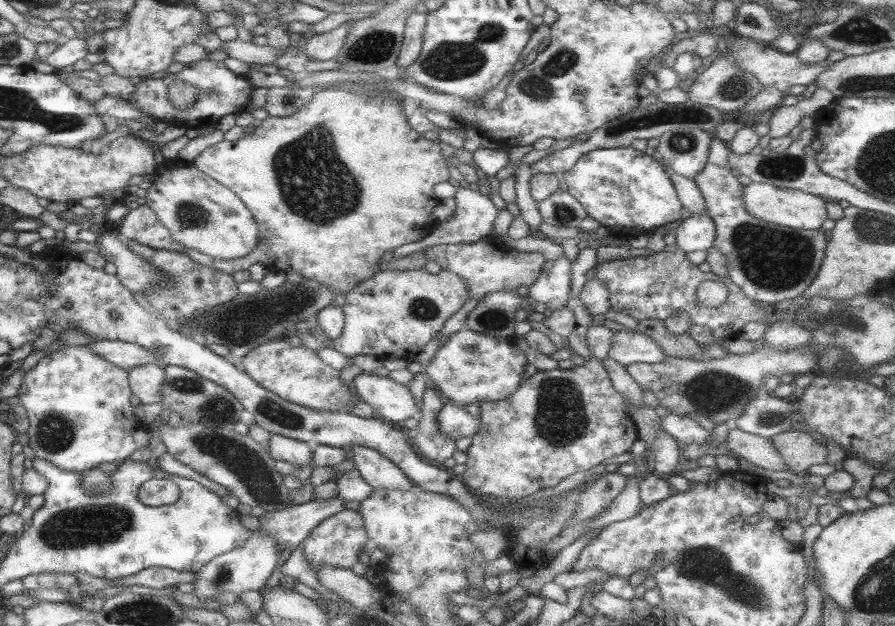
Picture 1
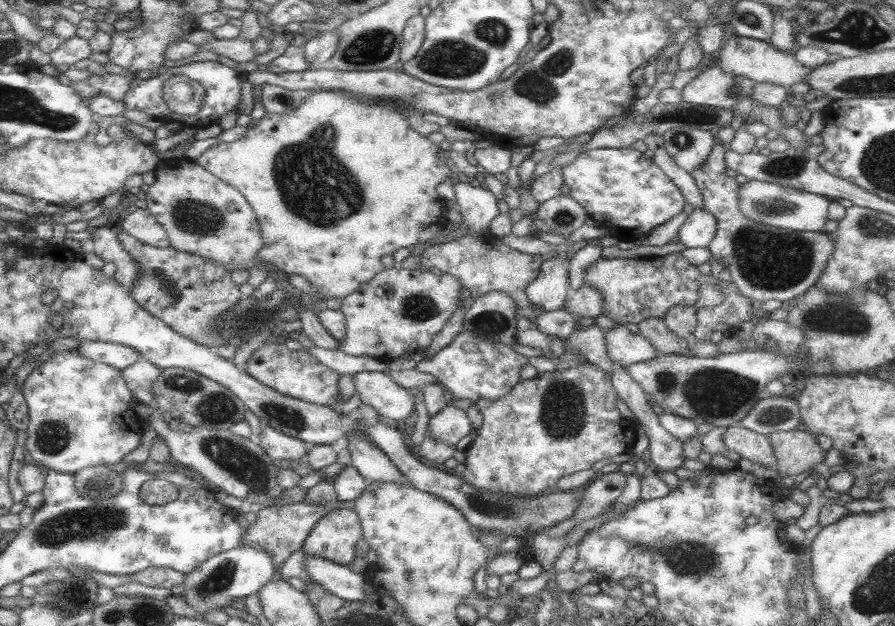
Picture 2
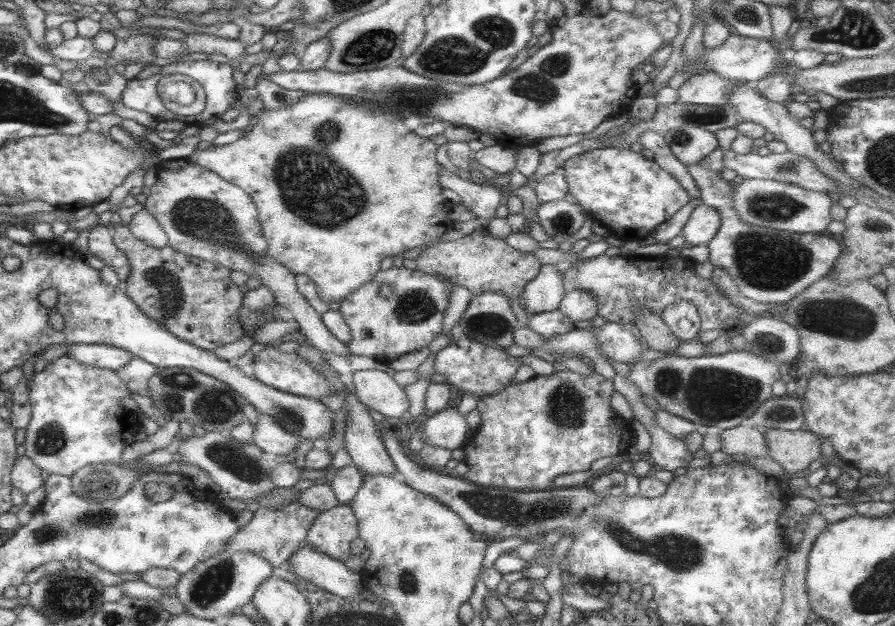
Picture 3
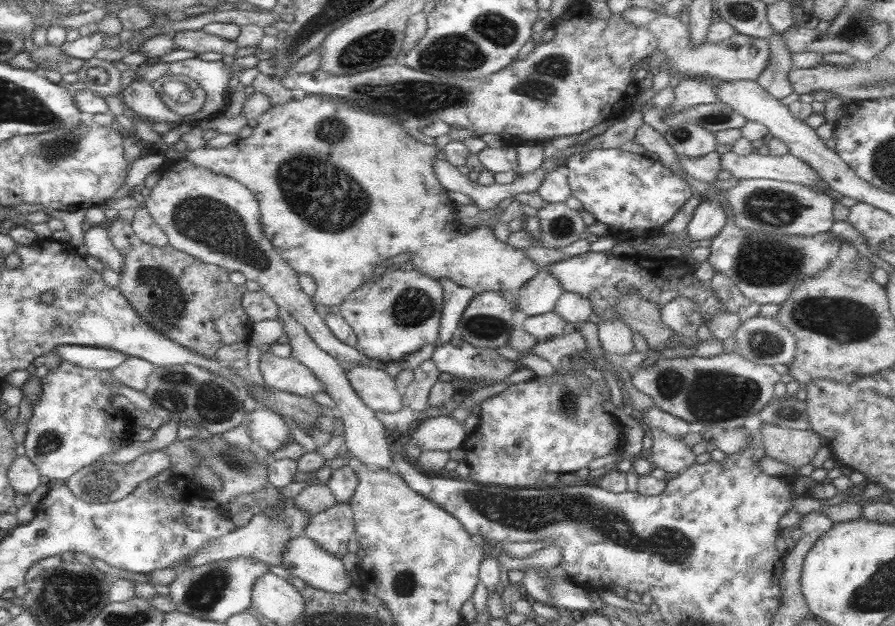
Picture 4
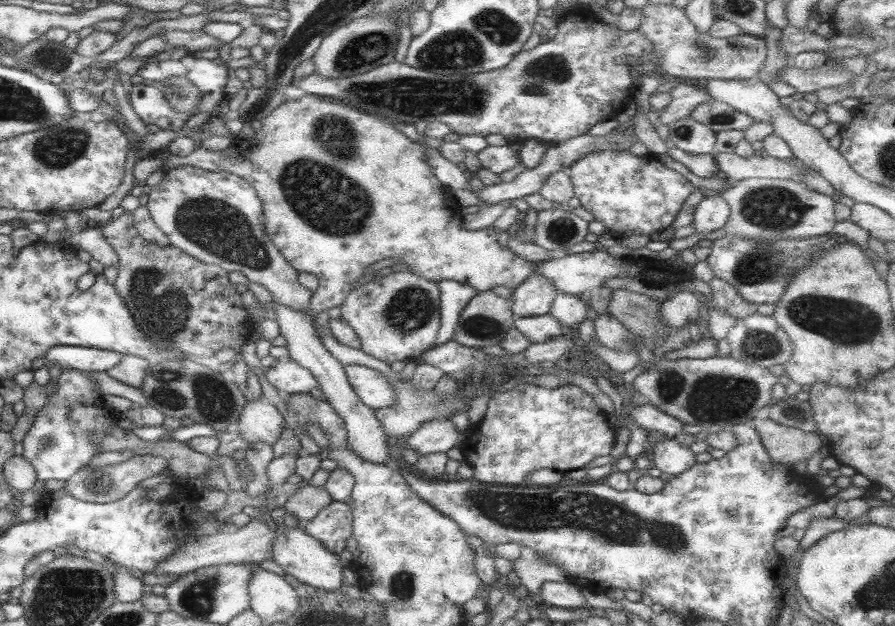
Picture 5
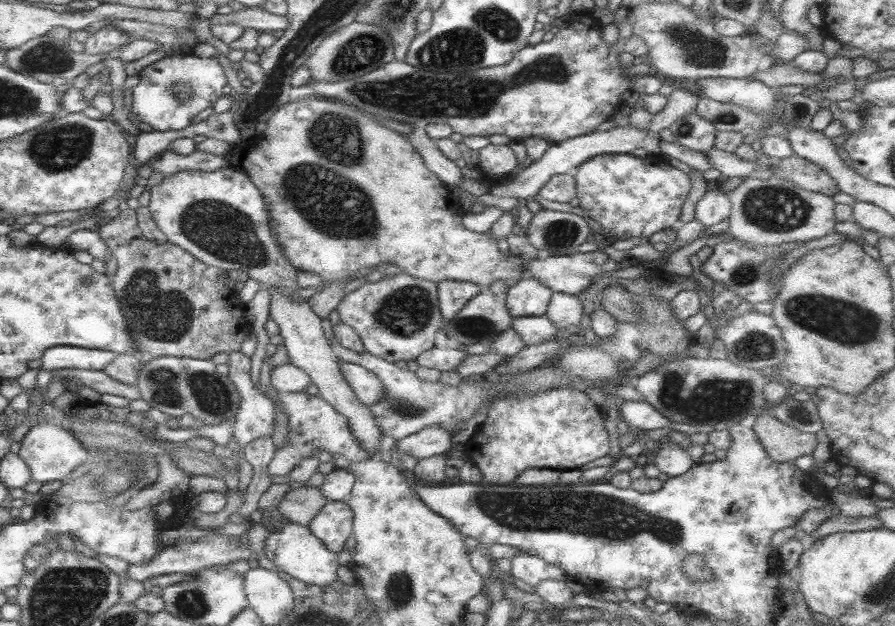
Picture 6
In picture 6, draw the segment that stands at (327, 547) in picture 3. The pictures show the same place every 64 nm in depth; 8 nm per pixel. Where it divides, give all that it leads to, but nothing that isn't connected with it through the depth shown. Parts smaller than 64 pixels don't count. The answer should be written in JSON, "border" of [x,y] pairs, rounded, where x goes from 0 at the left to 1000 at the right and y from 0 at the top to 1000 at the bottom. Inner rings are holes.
{"border":[[[365,802],[343,837],[347,856],[352,856],[365,879],[381,882],[388,859],[394,853],[394,821],[388,805]]]}

